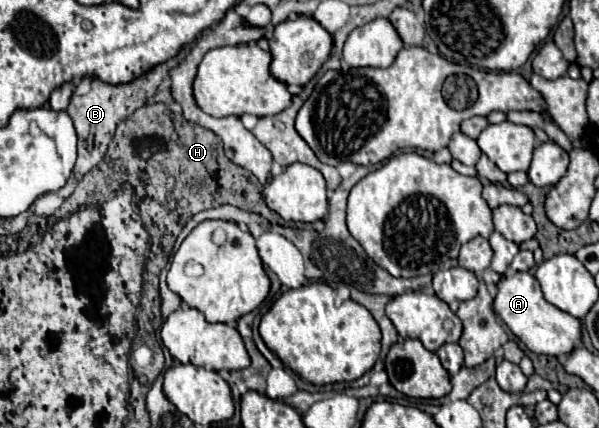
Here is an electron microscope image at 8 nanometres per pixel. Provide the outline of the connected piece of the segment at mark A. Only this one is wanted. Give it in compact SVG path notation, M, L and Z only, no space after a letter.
M516 272L514 276L502 276L496 284L498 292L492 302L494 314L512 330L512 334L526 344L534 354L566 356L580 340L580 320L558 310L544 300L538 280L530 272Z

